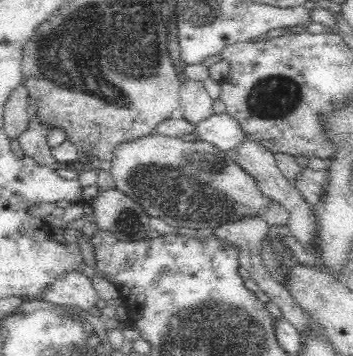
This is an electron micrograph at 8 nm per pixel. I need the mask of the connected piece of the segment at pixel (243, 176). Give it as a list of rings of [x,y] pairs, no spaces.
[[[156,132],[139,135],[119,141],[110,162],[116,188],[138,201],[150,216],[159,216],[176,228],[214,228],[225,221],[263,212],[268,200],[231,155],[205,141],[185,141]]]

